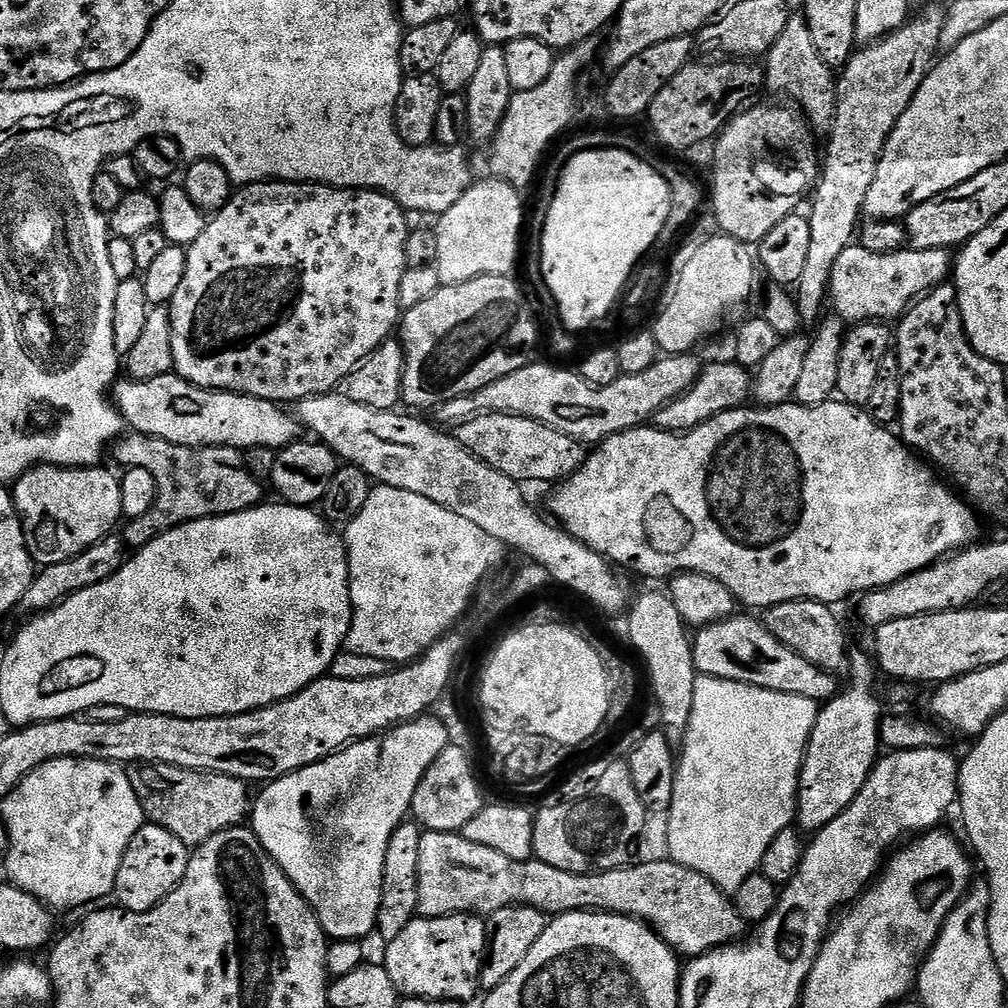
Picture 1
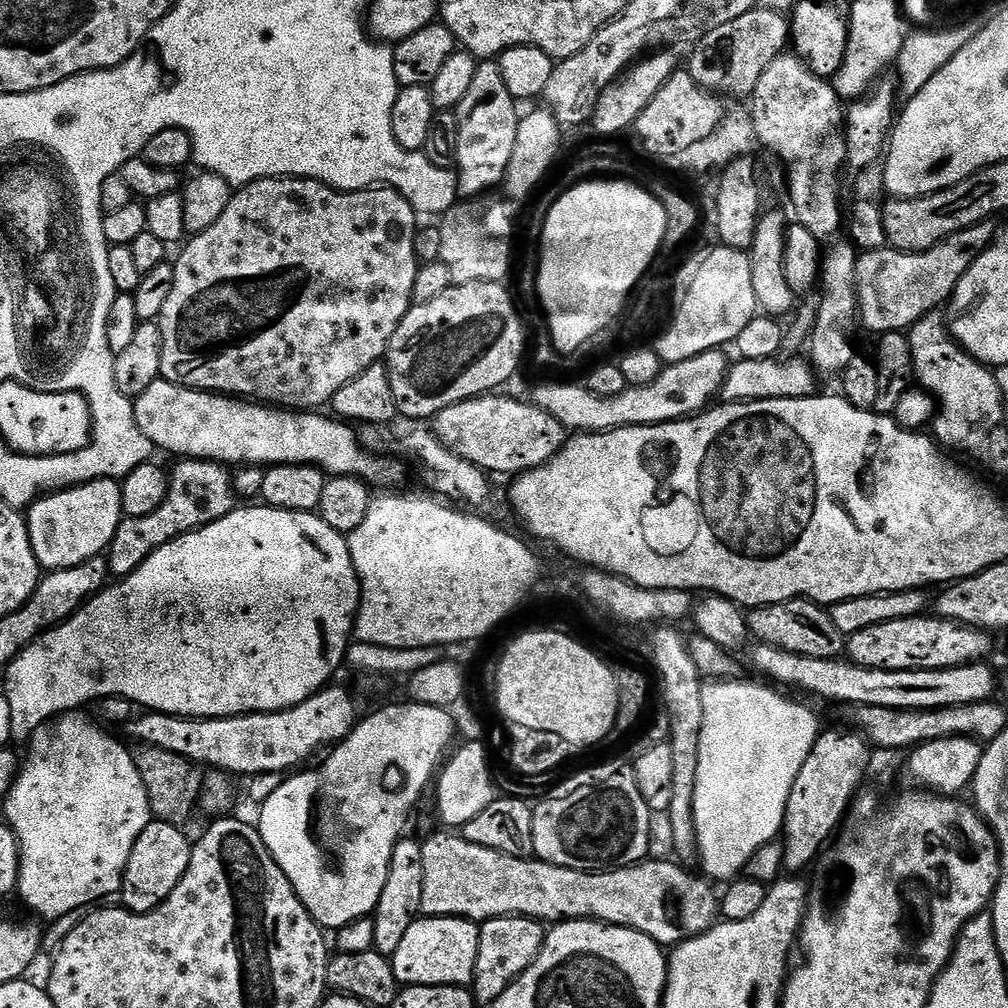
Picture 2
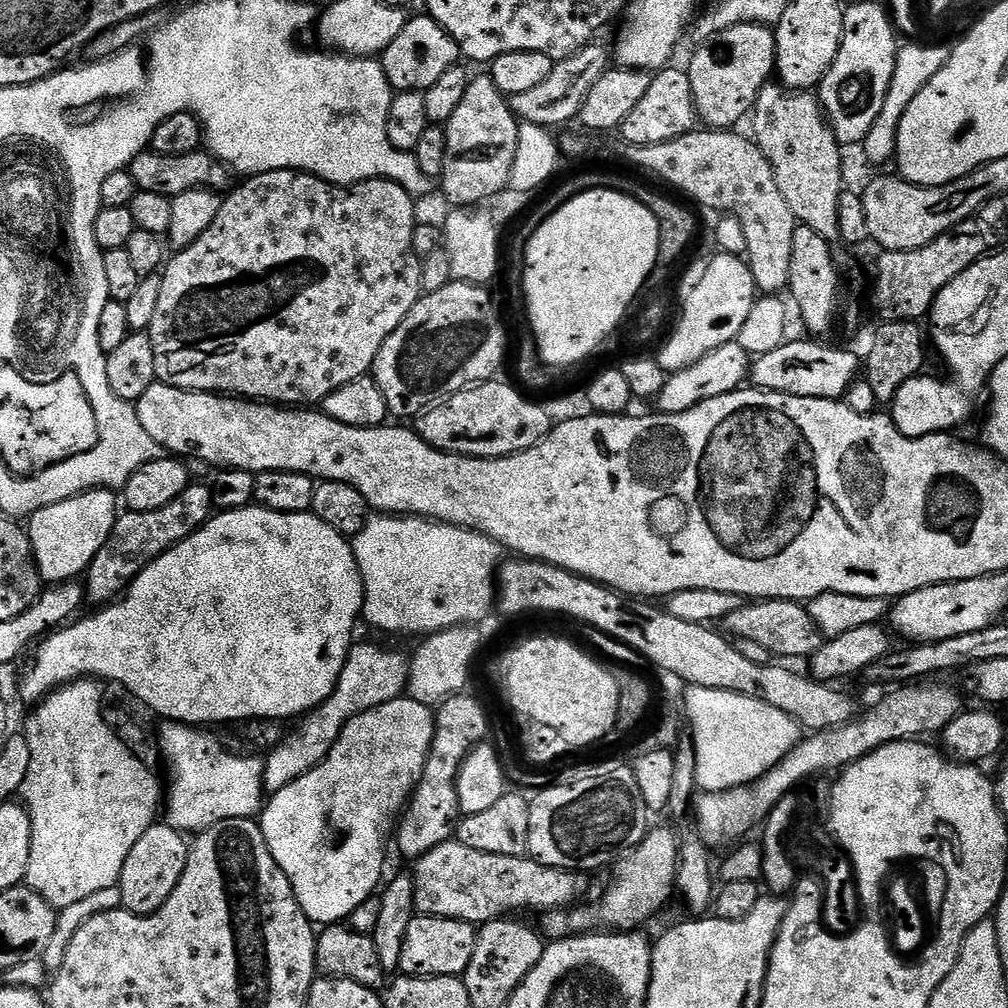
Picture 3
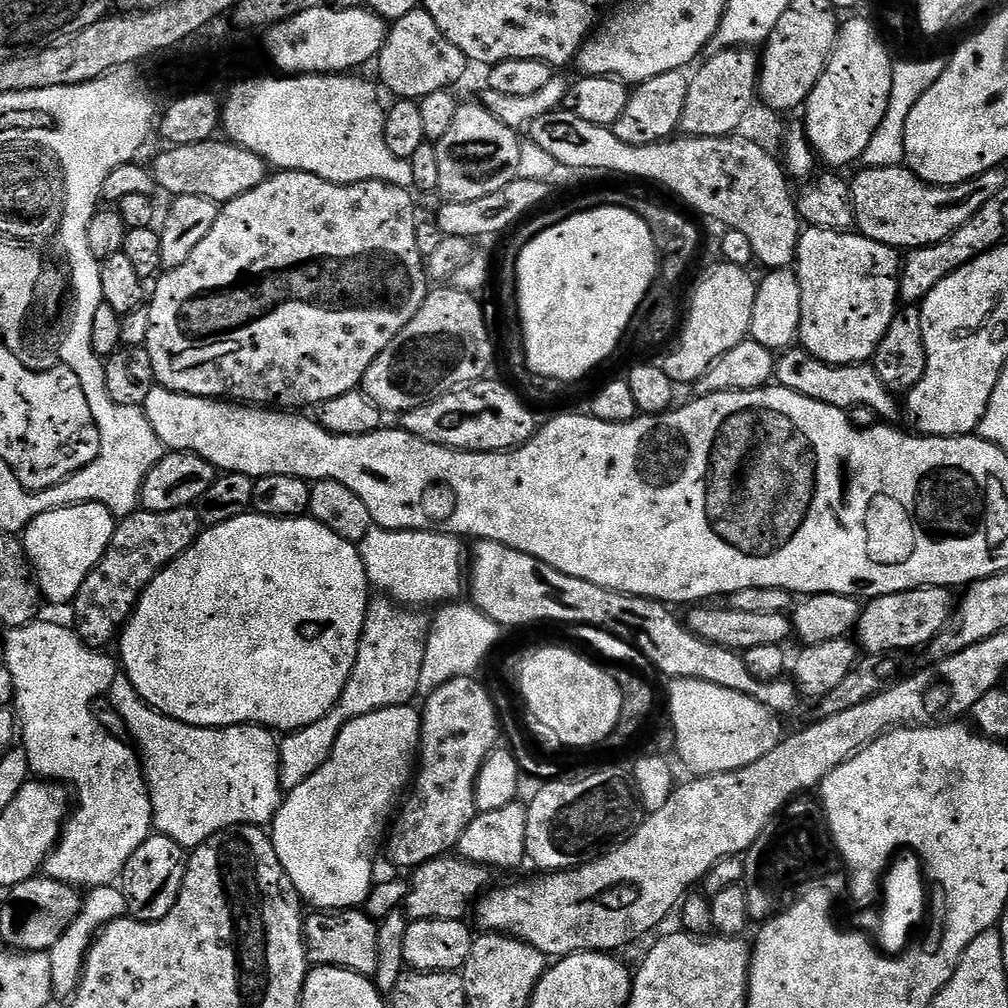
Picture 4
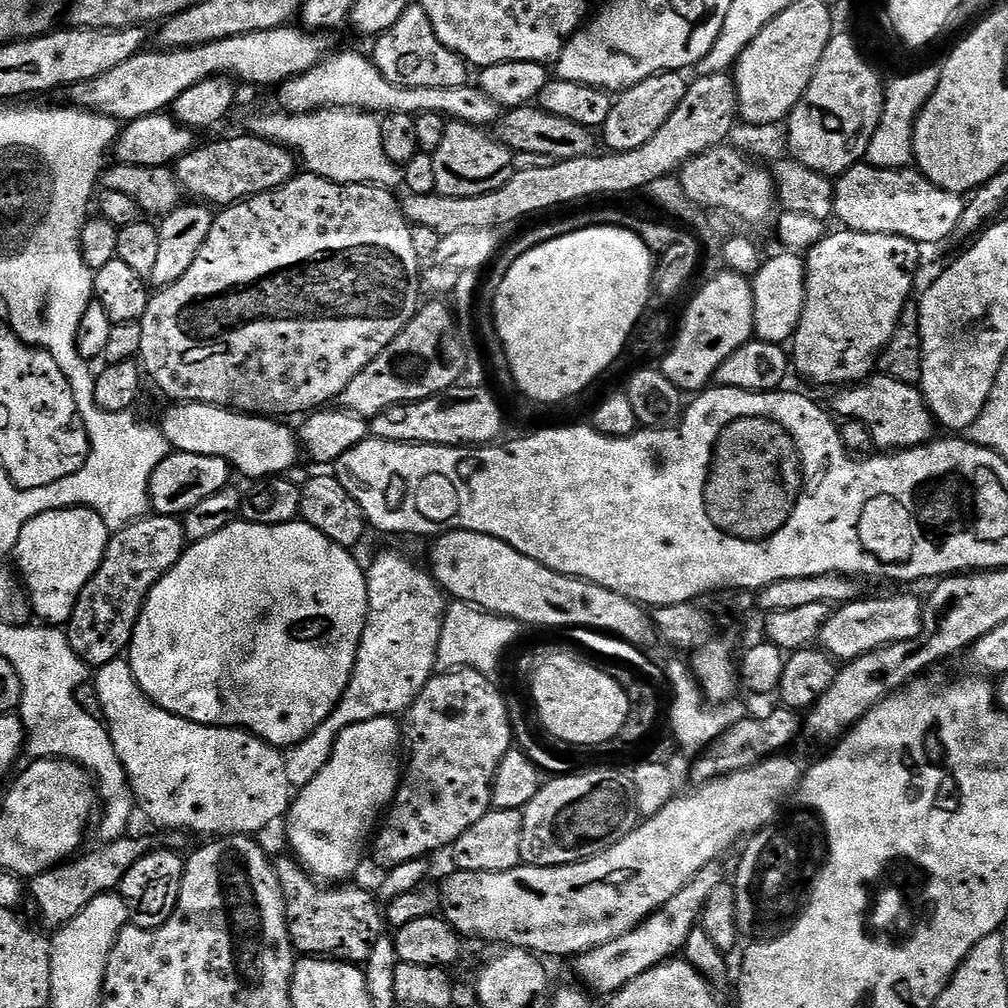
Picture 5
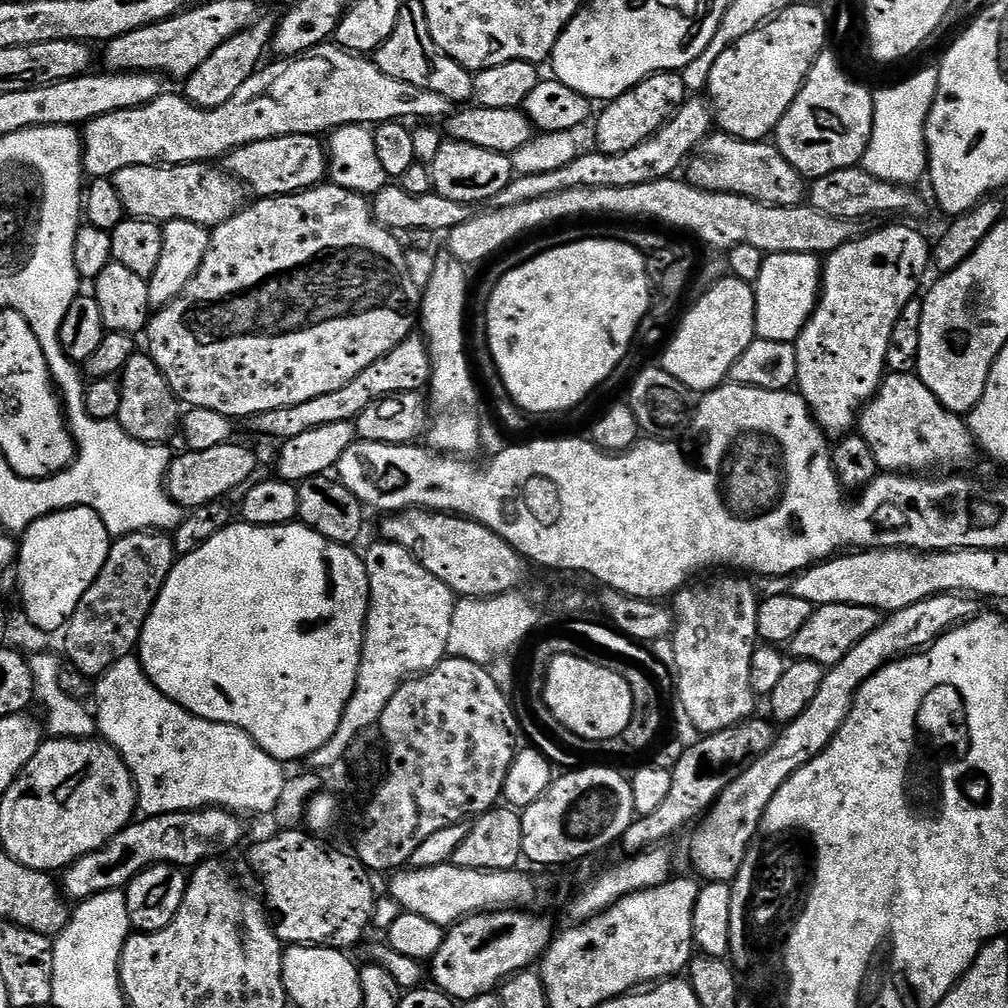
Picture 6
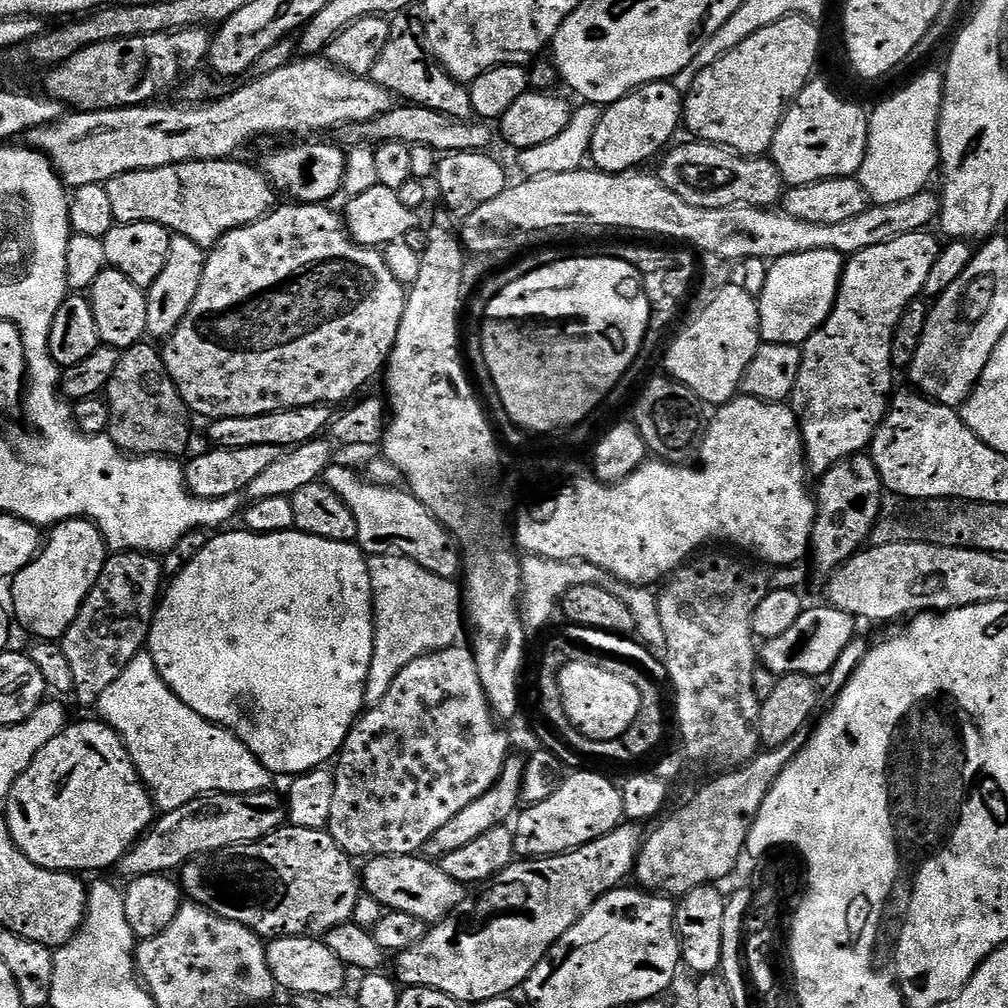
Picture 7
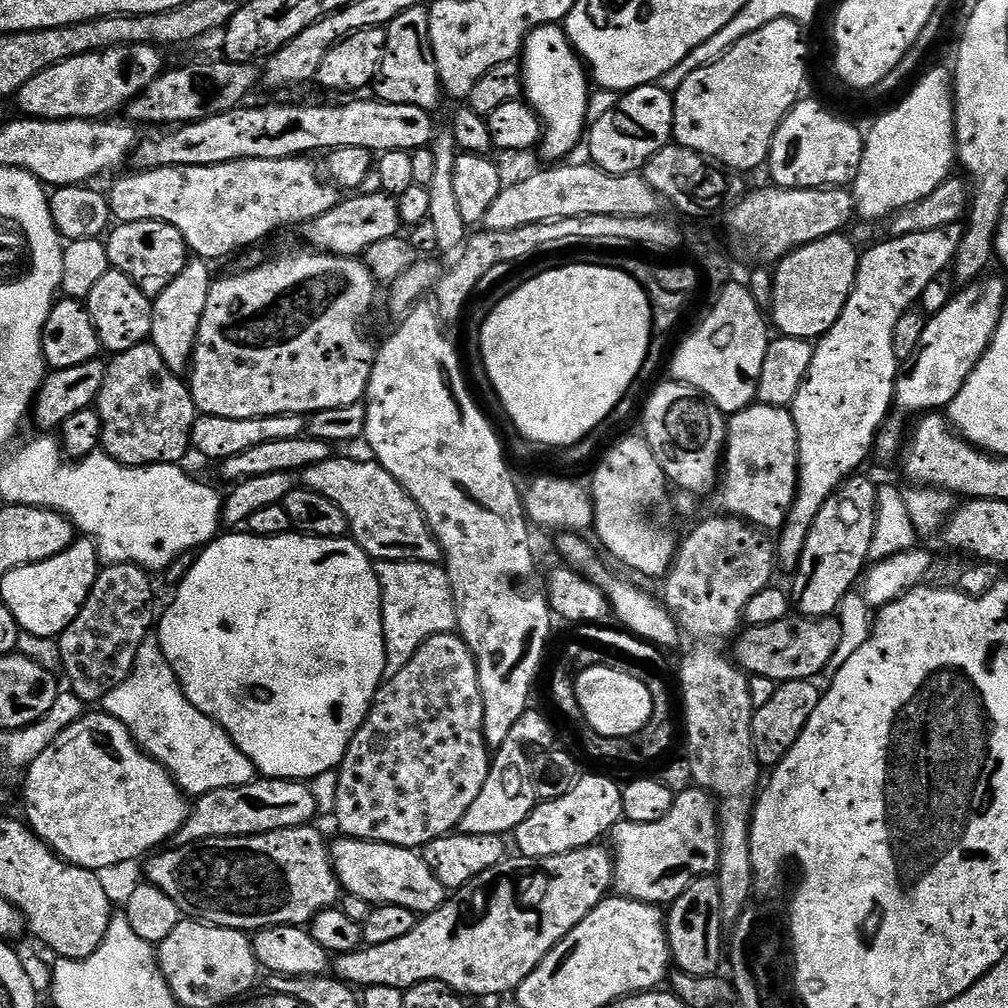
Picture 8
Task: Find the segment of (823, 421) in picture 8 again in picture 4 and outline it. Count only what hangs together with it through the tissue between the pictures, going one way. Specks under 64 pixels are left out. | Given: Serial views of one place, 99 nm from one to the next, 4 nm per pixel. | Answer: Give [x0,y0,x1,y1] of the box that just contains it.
[794,227,901,364]

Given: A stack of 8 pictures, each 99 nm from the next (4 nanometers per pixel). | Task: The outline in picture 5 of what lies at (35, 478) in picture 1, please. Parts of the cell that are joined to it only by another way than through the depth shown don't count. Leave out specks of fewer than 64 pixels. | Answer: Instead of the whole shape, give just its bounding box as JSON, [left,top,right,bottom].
[14,508,110,626]

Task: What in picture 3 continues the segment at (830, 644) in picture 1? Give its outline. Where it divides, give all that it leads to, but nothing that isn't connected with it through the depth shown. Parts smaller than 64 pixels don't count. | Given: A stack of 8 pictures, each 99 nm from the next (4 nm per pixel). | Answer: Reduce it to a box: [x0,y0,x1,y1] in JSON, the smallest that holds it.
[722,600,826,661]

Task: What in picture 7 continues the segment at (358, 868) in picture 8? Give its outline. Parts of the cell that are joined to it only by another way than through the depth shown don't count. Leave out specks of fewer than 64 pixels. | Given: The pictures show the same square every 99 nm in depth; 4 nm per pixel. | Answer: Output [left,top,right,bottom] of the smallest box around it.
[362,856,466,926]

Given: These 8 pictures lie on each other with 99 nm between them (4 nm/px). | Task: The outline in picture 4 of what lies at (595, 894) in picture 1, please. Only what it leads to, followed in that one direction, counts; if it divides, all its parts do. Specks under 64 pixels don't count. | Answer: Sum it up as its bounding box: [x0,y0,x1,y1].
[402,858,489,921]

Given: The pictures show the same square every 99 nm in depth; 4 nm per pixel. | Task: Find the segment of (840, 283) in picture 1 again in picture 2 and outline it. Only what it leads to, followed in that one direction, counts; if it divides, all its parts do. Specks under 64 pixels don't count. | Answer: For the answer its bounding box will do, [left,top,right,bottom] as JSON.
[856,219,998,334]

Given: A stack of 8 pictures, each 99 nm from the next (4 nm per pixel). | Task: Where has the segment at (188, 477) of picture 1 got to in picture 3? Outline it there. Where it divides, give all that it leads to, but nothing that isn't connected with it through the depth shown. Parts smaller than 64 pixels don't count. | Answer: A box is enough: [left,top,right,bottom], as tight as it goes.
[83,483,214,606]

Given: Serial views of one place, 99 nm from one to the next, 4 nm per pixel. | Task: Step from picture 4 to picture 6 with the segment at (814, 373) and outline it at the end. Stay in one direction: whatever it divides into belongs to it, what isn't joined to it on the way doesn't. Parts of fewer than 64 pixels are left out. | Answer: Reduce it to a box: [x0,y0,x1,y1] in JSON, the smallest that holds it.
[858,372,978,474]

